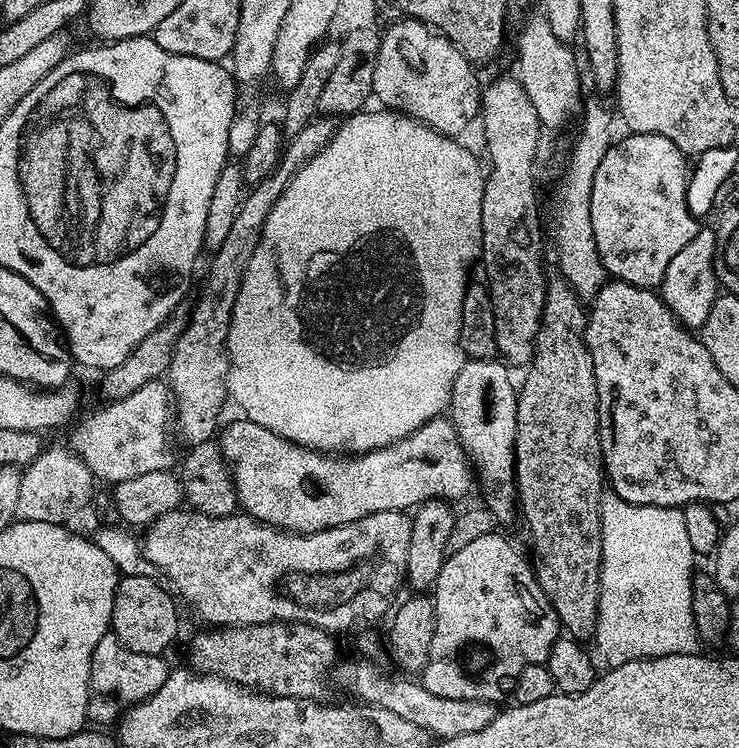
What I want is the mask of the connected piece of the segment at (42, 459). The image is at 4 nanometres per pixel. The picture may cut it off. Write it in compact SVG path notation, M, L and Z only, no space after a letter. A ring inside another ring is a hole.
M45 447L40 455L23 469L16 511L19 519L64 524L91 502L92 484L94 485L92 472L80 456L67 447L64 448Z

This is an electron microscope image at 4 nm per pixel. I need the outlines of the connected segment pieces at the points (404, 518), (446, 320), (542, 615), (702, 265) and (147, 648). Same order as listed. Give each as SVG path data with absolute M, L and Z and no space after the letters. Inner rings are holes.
M177 510L162 514L162 518L143 529L142 554L157 573L161 572L172 583L171 591L202 619L209 620L209 625L239 626L283 620L341 634L363 620L378 619L393 607L392 595L405 579L411 529L412 521L404 512L375 512L337 528L303 533L271 528L247 514L207 516Z
M361 110L347 117L337 127L336 133L330 138L330 142L310 162L306 162L294 174L294 178L282 190L282 198L274 202L270 214L266 218L263 232L259 238L259 244L255 247L254 254L248 259L248 264L244 268L243 281L240 283L238 298L235 300L234 314L231 318L231 330L227 334L228 344L228 392L232 402L236 402L243 415L249 420L253 420L260 426L265 426L268 430L274 430L280 436L285 436L287 440L293 440L295 444L300 444L303 448L315 448L317 452L325 454L363 454L373 452L379 448L390 446L402 438L406 438L414 430L418 430L427 420L437 419L440 412L449 407L452 399L452 387L454 378L458 378L458 370L462 363L462 353L460 350L460 327L462 326L462 302L470 283L468 271L472 268L472 263L479 261L482 256L480 243L482 242L482 194L484 193L484 181L486 179L486 168L480 160L468 148L463 148L459 139L451 136L444 136L438 130L423 124L421 120L416 120L412 116L406 116L402 112L391 110L379 110L380 112L368 112Z
M493 530L490 534L482 534L482 538L468 543L462 550L451 553L445 559L442 570L438 574L434 585L434 603L436 606L436 625L434 626L434 638L430 642L428 661L422 673L422 683L430 694L439 694L441 698L466 698L467 700L481 700L482 702L500 702L506 696L506 689L510 682L515 681L516 675L526 666L531 664L543 664L548 659L554 642L561 635L562 629L559 620L556 619L556 611L548 596L542 590L542 586L536 580L535 571L524 556L504 536L499 536L499 531Z
M701 227L681 252L673 258L670 266L666 266L666 274L662 278L658 295L666 302L666 306L676 315L676 319L689 330L704 327L706 318L710 318L710 310L718 299L718 281L716 279L716 233L711 227Z
M146 575L121 577L116 587L114 610L111 611L111 631L128 650L159 656L175 640L180 624L175 597L155 580L155 577Z

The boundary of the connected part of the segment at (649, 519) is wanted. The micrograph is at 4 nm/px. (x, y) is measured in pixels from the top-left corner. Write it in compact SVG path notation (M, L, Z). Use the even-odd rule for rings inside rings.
M615 494L600 501L602 518L602 562L600 563L600 601L594 643L608 668L617 668L631 660L651 656L696 654L702 641L694 626L694 610L690 602L694 553L686 535L686 518L678 508L631 504Z

